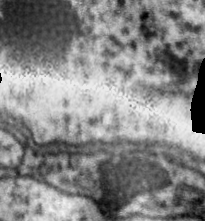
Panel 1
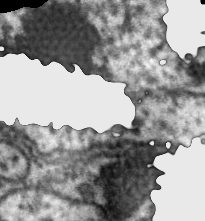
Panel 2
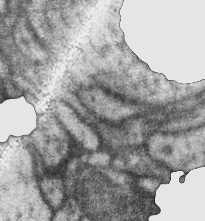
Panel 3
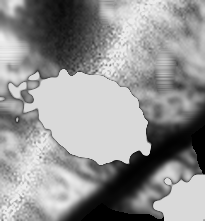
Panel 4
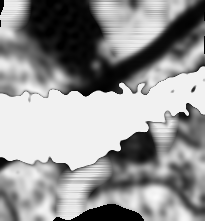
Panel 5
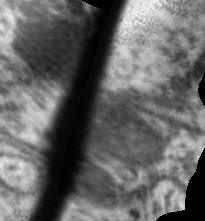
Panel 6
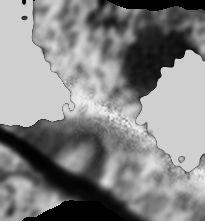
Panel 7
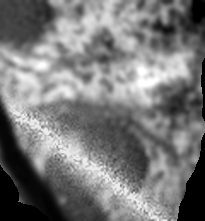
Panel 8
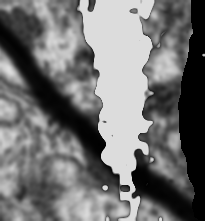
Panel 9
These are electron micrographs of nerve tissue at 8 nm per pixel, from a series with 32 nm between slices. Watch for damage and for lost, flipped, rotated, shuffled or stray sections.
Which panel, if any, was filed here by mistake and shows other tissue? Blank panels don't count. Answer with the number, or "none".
3

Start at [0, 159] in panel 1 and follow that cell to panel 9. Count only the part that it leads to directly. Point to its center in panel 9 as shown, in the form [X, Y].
[5, 111]

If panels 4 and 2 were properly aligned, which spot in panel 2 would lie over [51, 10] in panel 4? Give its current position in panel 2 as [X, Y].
[45, 28]

